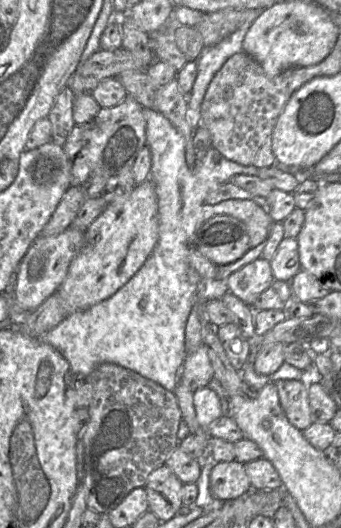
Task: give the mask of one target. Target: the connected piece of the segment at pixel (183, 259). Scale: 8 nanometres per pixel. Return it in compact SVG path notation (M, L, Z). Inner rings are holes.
M144 108L143 112L146 120L146 145L151 151L152 158L149 179L154 183L157 197L157 244L143 266L116 293L87 309L68 315L41 339L63 355L73 375L89 375L99 364L113 363L132 370L174 393L179 382L178 369L182 367L186 357L186 323L194 305L198 281L201 280L190 263L189 237L194 237L200 209L211 191L239 174L257 176L260 168L230 161L211 147L201 163L195 164L191 169L186 163L184 137L157 110Z

